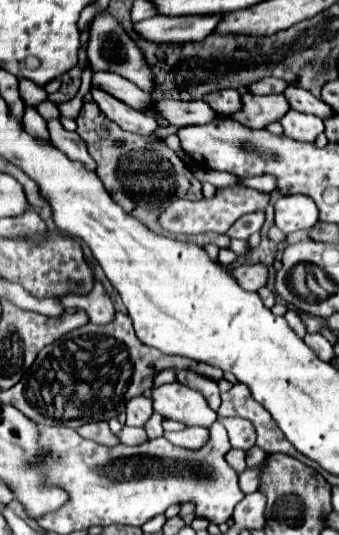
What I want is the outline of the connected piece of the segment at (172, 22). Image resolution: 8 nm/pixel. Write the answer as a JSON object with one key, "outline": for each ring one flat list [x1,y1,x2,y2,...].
{"outline":[[161,17,135,23,135,29,149,41,157,43,185,43,203,41,217,27,221,17]]}

